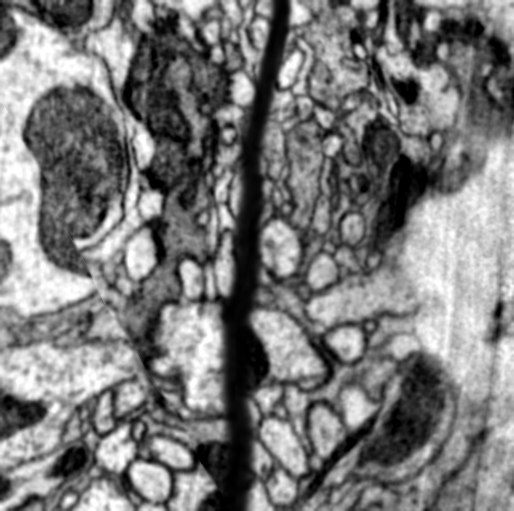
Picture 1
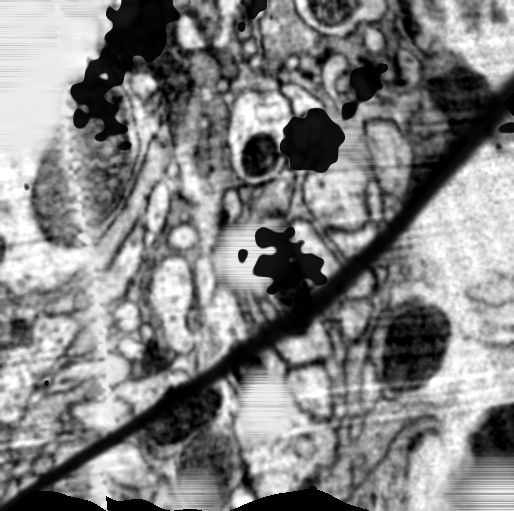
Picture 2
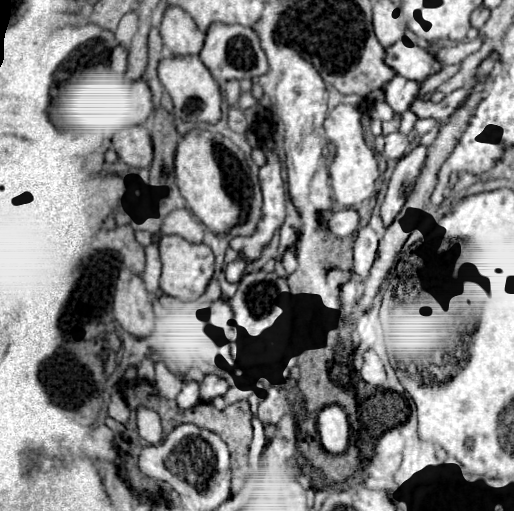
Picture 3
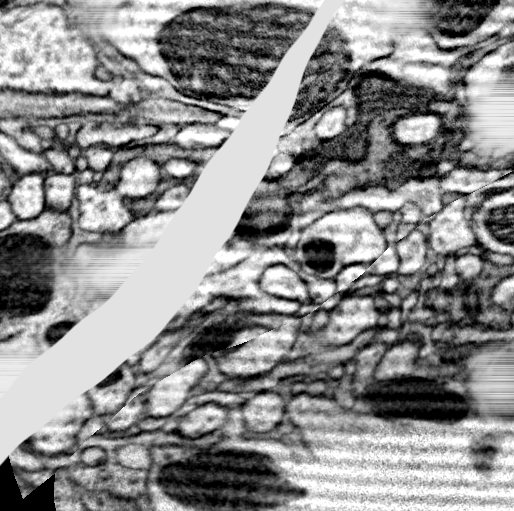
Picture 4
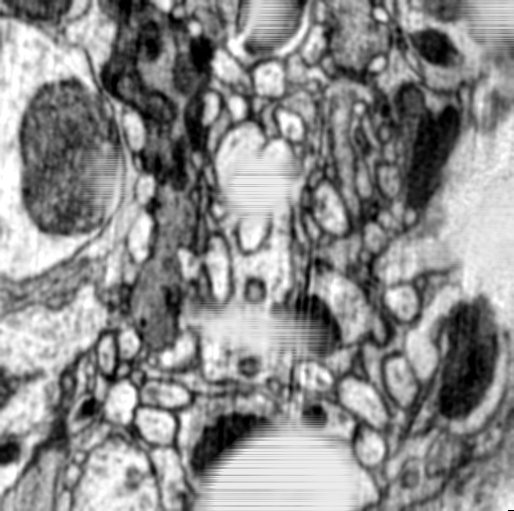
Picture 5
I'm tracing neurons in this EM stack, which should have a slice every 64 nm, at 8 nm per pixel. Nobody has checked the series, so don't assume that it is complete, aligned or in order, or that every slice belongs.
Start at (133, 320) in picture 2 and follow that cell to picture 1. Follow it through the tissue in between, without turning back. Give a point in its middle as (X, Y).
(129, 397)

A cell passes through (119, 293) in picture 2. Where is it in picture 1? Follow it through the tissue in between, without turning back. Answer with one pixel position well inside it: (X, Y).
(104, 422)

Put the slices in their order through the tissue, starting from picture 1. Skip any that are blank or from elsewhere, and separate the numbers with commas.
1, 5, 4, 3, 2

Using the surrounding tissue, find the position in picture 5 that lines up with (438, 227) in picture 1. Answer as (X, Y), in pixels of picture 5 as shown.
(474, 174)

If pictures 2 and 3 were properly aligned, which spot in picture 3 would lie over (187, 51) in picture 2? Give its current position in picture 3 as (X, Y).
(330, 408)

